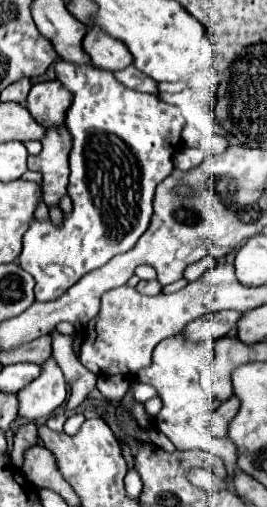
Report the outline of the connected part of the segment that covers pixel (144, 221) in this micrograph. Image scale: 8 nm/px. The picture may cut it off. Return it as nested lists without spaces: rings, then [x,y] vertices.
[[[58,60],[54,68],[56,78],[74,94],[66,118],[66,128],[72,134],[72,172],[68,194],[72,198],[74,210],[64,216],[62,228],[52,222],[38,222],[32,218],[30,228],[24,234],[24,250],[18,262],[36,280],[36,300],[60,298],[84,274],[104,266],[116,254],[128,252],[138,242],[150,224],[154,190],[174,170],[172,156],[176,152],[176,144],[180,146],[182,142],[180,132],[184,128],[184,116],[180,108],[166,104],[154,94],[140,94],[126,88],[108,70],[100,70],[92,64],[72,64],[66,60]]]

